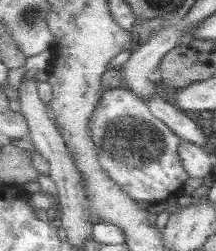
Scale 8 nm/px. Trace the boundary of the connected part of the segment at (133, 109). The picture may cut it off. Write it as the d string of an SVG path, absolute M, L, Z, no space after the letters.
M128 89L106 91L92 115L92 137L100 149L104 171L132 201L160 205L170 199L182 199L182 187L192 177L180 155L182 137L156 119L148 101L140 99L140 95Z

